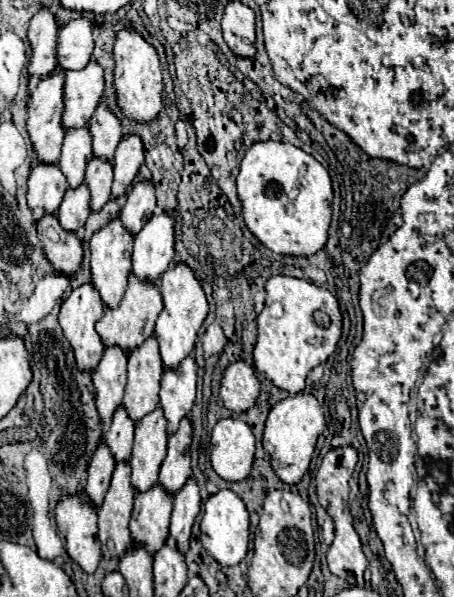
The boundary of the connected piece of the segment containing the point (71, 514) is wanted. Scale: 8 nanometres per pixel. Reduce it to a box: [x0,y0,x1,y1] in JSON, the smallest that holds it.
[56,495,102,573]

